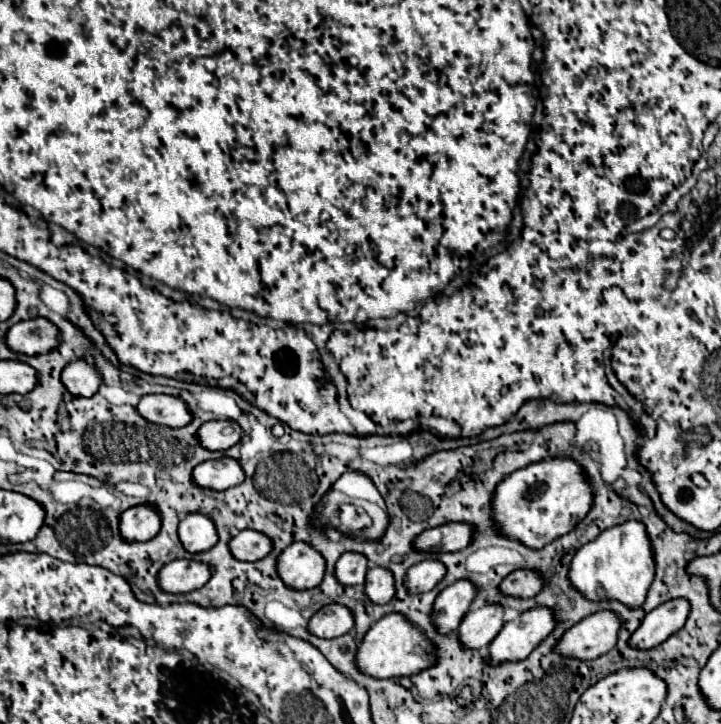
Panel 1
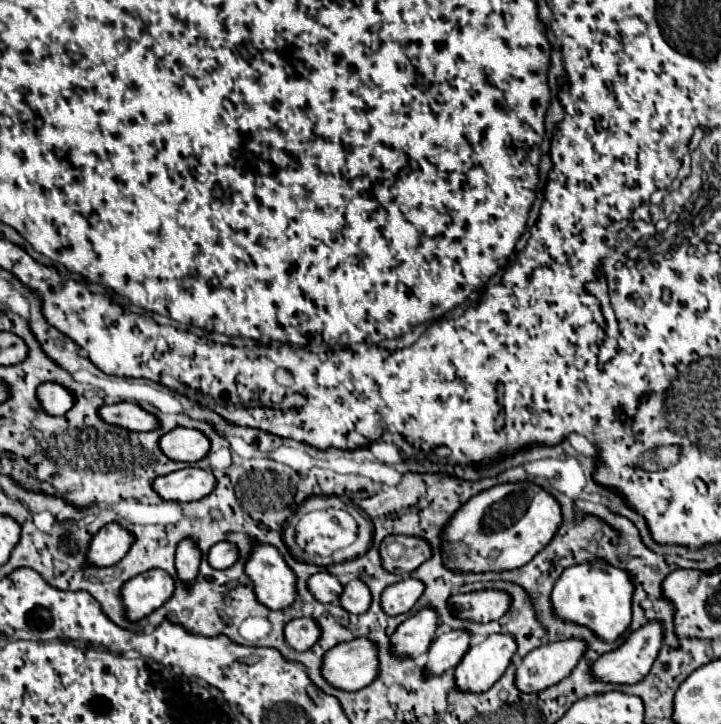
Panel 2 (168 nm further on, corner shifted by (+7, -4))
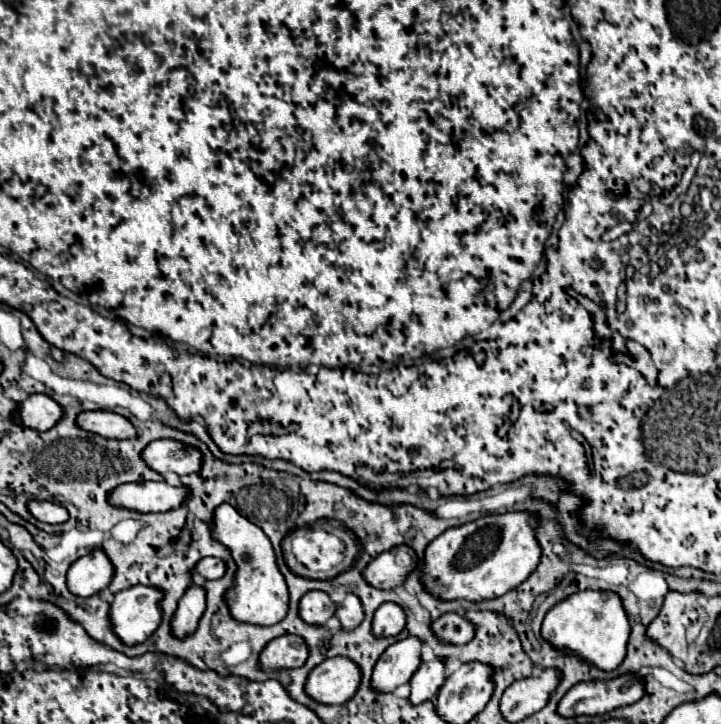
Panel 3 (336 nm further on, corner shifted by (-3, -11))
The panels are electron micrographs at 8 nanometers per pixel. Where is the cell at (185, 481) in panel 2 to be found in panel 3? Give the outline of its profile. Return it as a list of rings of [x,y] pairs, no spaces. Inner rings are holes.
[[[166,481],[124,483],[108,493],[108,503],[136,513],[158,513],[178,507],[186,499],[186,487],[172,487]]]

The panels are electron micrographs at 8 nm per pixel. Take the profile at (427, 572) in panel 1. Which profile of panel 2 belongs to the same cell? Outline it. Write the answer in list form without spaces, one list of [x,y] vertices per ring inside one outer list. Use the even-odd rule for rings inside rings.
[[[408,576],[408,578],[404,578],[396,584],[390,584],[382,592],[382,608],[390,616],[404,614],[418,602],[422,592],[424,592],[424,582],[420,582],[418,578]]]

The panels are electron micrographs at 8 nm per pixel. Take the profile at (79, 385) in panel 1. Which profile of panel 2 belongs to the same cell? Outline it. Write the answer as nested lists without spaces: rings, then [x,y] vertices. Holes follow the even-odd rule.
[[[58,382],[40,384],[38,396],[40,396],[40,402],[44,404],[44,410],[52,416],[62,416],[76,404],[76,394]]]

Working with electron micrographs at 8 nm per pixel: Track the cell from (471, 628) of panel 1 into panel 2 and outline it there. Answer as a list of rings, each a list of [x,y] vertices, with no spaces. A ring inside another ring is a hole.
[[[448,630],[442,632],[428,650],[426,672],[442,674],[460,664],[464,654],[468,652],[472,642],[472,634],[468,630]]]

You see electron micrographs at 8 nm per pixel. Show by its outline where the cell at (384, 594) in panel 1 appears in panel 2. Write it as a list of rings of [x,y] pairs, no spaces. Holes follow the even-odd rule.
[[[356,578],[344,586],[344,596],[340,598],[340,604],[348,612],[364,614],[364,612],[368,612],[370,602],[372,602],[372,594],[370,594],[370,588],[366,586],[364,580]]]

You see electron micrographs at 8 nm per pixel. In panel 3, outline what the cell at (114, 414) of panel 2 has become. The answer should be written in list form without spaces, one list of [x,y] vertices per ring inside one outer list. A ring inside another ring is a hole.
[[[82,411],[76,417],[76,425],[106,439],[130,439],[136,435],[136,429],[128,419],[110,411]]]

